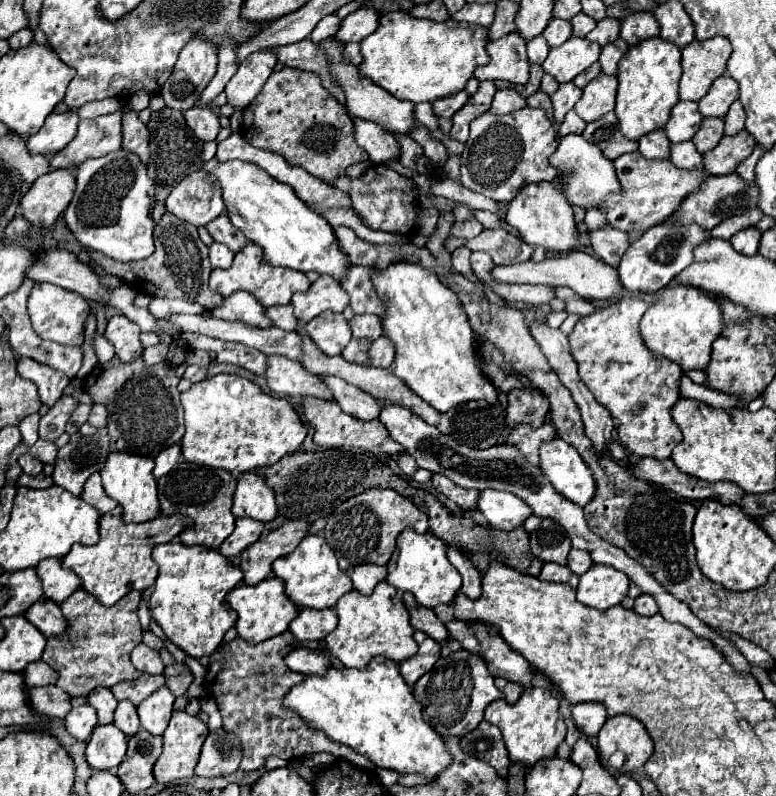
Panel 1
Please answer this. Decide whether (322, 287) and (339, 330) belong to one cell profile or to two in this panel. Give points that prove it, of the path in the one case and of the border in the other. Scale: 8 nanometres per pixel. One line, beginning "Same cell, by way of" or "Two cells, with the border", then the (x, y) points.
Two cells, with the border (301, 325), (308, 324), (311, 320), (313, 320), (313, 318), (320, 316), (323, 312), (326, 311), (342, 313)

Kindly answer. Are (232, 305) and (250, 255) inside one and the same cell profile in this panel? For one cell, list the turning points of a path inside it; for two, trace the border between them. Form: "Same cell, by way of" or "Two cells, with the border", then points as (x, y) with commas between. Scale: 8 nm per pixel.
Two cells, with the border (224, 297), (233, 295), (239, 290), (244, 290), (252, 294), (264, 308)

